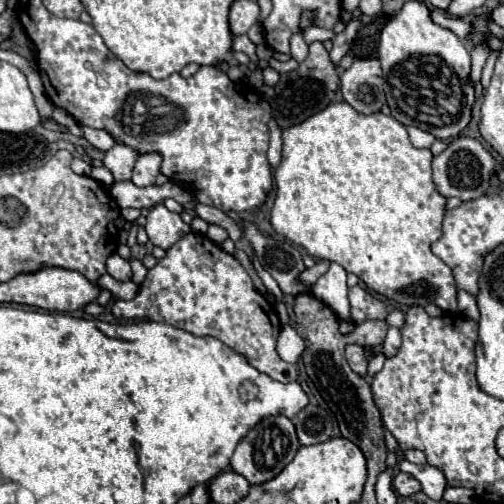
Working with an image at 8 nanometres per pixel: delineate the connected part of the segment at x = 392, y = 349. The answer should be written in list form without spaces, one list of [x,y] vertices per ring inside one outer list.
[[[390,327],[390,329],[388,329],[388,335],[386,335],[386,339],[384,339],[384,345],[382,345],[382,353],[384,353],[386,357],[394,355],[394,353],[398,351],[400,343],[402,343],[400,331],[398,331],[396,327]]]

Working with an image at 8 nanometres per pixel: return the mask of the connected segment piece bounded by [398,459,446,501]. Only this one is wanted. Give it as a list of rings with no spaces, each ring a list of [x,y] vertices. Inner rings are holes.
[[[406,459],[398,463],[398,469],[400,469],[402,473],[412,475],[412,477],[422,485],[422,491],[424,491],[430,499],[434,499],[434,501],[440,501],[440,499],[442,499],[442,493],[444,493],[444,489],[446,489],[446,479],[444,479],[444,475],[442,475],[440,469],[436,469],[436,467],[432,467],[432,465],[416,467],[414,463],[410,463],[410,461],[406,461]]]

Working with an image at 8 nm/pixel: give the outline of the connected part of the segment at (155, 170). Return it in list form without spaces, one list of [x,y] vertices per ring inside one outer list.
[[[148,153],[148,155],[140,155],[134,171],[132,171],[132,183],[136,183],[138,187],[150,187],[154,185],[158,173],[160,173],[160,155],[158,153]]]

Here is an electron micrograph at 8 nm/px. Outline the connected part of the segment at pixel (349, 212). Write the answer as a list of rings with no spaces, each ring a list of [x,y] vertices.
[[[346,101],[340,103],[330,103],[324,111],[308,117],[304,123],[294,125],[290,129],[282,131],[282,139],[284,139],[284,147],[282,147],[282,163],[274,169],[274,179],[276,179],[276,201],[272,207],[272,215],[270,215],[270,223],[274,227],[276,233],[284,235],[286,239],[294,241],[296,245],[304,247],[314,259],[324,259],[324,261],[334,261],[340,267],[344,267],[346,273],[354,273],[360,277],[360,281],[370,287],[372,291],[388,297],[394,303],[400,305],[436,305],[448,313],[456,313],[458,307],[458,289],[456,289],[456,281],[452,275],[452,269],[440,261],[434,253],[432,253],[432,243],[438,241],[442,237],[442,221],[446,215],[446,197],[440,195],[436,191],[436,185],[432,183],[432,151],[430,149],[416,149],[406,133],[406,127],[402,123],[398,123],[394,117],[386,117],[382,113],[372,113],[372,115],[362,115],[358,111],[354,111]]]

